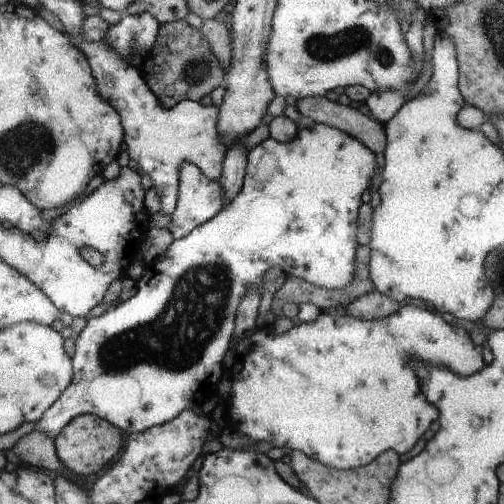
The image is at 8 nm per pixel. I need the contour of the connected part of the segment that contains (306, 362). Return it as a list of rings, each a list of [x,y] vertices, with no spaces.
[[[404,306],[396,314],[392,314],[388,318],[374,320],[374,322],[356,320],[356,318],[346,316],[346,322],[338,324],[330,314],[320,313],[314,322],[294,325],[288,332],[282,334],[266,334],[264,330],[256,330],[256,332],[252,332],[252,336],[241,338],[240,342],[236,344],[234,362],[228,371],[227,377],[232,381],[230,397],[225,401],[225,407],[227,407],[229,413],[228,427],[244,434],[246,438],[250,438],[254,442],[264,441],[270,443],[273,447],[284,448],[284,446],[288,446],[290,450],[302,450],[302,452],[306,452],[306,456],[314,456],[314,460],[318,460],[326,466],[338,468],[338,470],[350,470],[356,468],[356,466],[366,466],[366,464],[370,464],[370,460],[374,460],[378,454],[382,454],[386,450],[406,454],[424,436],[428,426],[440,418],[436,406],[432,406],[424,398],[424,394],[420,390],[420,384],[418,384],[418,378],[412,372],[412,368],[408,366],[408,370],[406,370],[406,354],[408,354],[408,358],[420,358],[420,360],[424,358],[426,362],[432,362],[432,364],[436,364],[436,362],[444,364],[452,372],[458,372],[458,376],[468,378],[468,376],[480,372],[482,367],[486,366],[483,362],[482,347],[472,342],[469,333],[464,328],[450,326],[442,320],[441,316],[436,316],[436,314],[432,314],[428,310],[422,310],[422,308],[412,308],[412,306]]]

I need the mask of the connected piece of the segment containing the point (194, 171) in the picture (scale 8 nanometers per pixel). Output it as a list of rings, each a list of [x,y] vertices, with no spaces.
[[[190,162],[180,166],[178,182],[180,182],[178,200],[168,224],[168,230],[174,240],[180,240],[188,236],[195,228],[214,218],[221,211],[222,204],[224,204],[224,190],[220,188],[220,184],[216,182],[216,179],[209,177],[194,164],[190,164]]]

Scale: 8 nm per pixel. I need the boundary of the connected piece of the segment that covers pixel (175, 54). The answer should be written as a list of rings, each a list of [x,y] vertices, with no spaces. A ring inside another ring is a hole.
[[[185,19],[160,24],[159,29],[160,32],[152,50],[138,68],[148,88],[160,101],[162,108],[173,109],[183,100],[200,103],[204,96],[210,95],[219,86],[224,86],[226,72],[220,60],[214,56],[201,29],[193,28]]]

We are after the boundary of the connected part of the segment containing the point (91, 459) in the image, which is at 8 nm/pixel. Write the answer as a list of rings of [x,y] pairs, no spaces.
[[[84,414],[73,418],[62,428],[54,444],[60,462],[72,472],[86,476],[109,466],[112,458],[123,448],[122,434],[123,431],[107,420],[93,414]]]

